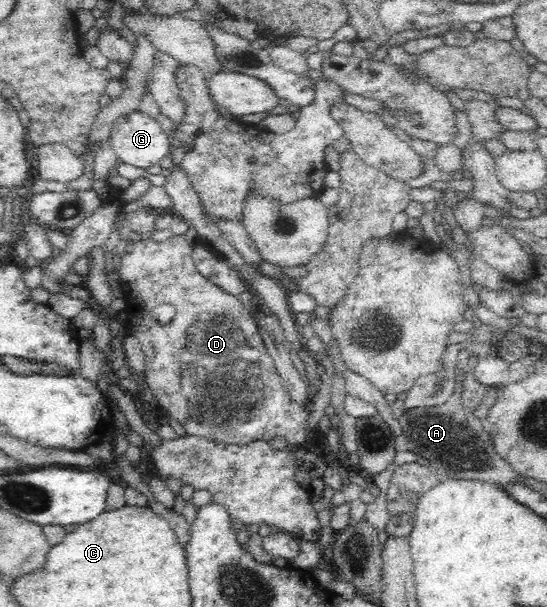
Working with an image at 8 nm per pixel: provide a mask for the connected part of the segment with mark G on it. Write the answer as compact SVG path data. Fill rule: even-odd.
M138 110L119 117L113 123L108 138L116 152L116 157L122 163L128 163L128 165L134 165L134 167L140 167L143 170L158 164L162 157L168 155L168 151L172 150L169 140L170 135L162 130L160 123L156 119Z

